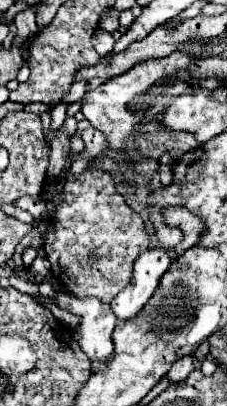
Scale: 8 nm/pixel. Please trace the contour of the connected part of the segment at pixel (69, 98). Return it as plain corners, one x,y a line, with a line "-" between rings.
79,81
79,83
71,85
71,89
69,89
67,95
63,95
63,101
75,103
75,101
79,101
79,99
85,95
85,91
87,91
87,83
85,83
85,81

